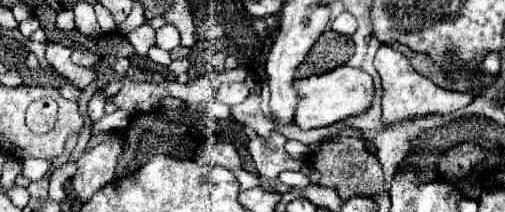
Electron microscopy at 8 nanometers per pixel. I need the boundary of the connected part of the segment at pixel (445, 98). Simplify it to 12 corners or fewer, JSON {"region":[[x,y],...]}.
{"region":[[378,49],[382,125],[446,115],[484,91],[446,91],[400,51]]}

